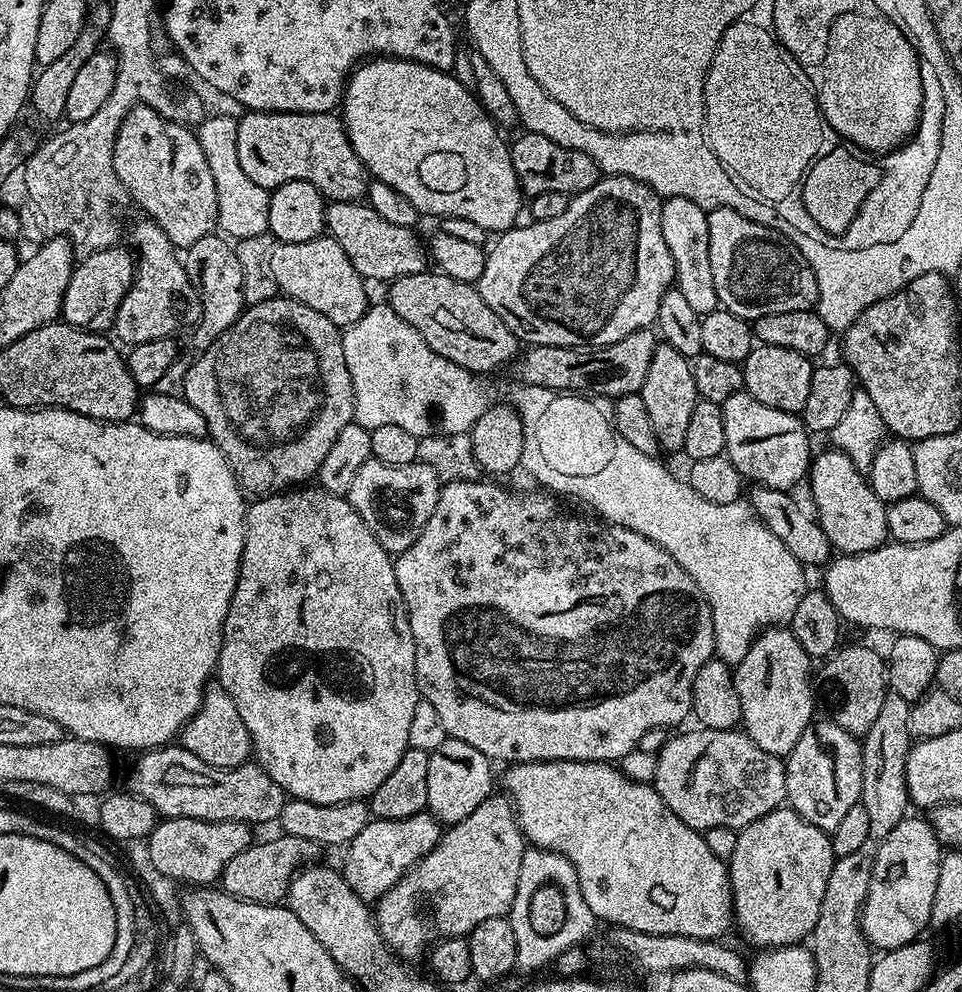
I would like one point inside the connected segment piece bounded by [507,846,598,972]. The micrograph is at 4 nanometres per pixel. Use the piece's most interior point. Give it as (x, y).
(536, 949)

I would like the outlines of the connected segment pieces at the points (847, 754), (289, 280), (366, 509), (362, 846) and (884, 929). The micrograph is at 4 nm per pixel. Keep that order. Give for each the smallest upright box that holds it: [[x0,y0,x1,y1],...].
[[786,718,862,833],[270,234,370,330],[346,459,442,554],[342,810,442,902],[860,814,942,950]]

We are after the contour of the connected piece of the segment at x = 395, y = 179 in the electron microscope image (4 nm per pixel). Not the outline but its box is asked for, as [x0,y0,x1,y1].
[342,58,522,234]

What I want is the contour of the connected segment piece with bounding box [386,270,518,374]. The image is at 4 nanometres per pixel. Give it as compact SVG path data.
M425 270L393 280L387 285L387 288L386 303L392 307L394 314L398 314L398 318L402 318L402 322L410 322L410 326L414 326L414 330L418 330L418 334L422 334L422 338L426 338L426 346L430 346L430 350L442 354L442 358L462 366L473 374L492 372L495 368L510 363L512 359L512 363L517 359L518 341L516 336L510 330L510 326L506 326L506 322L502 322L502 318L498 318L498 314L494 314L494 310L490 310L490 306L486 306L479 287L445 276L439 270Z

